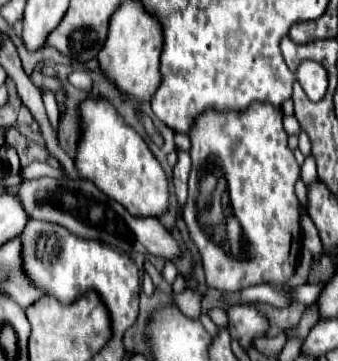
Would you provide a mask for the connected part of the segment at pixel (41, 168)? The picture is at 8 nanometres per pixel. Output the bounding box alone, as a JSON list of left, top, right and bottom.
[19,162,67,179]

